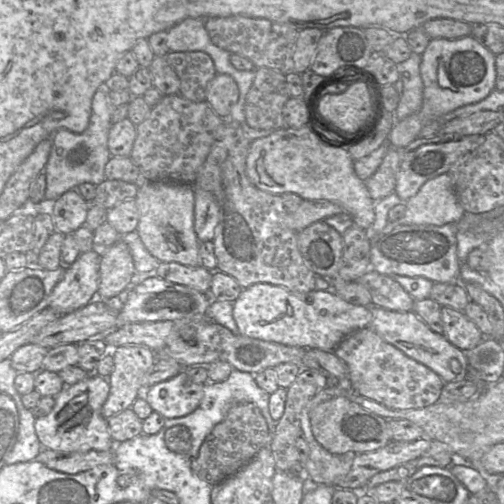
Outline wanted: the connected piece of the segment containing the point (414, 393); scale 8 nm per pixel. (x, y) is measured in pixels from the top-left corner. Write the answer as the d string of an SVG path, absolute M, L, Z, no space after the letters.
M370 327L357 330L335 348L334 354L348 366L354 391L386 408L396 410L424 408L440 400L445 382L427 366L405 355L384 341Z

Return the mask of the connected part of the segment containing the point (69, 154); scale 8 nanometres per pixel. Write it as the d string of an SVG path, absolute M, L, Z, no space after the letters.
M100 87L92 98L92 111L88 127L81 133L70 130L58 130L51 137L52 148L48 162L45 166L46 173L46 204L51 204L62 194L85 182L94 185L102 183L105 177L105 165L112 157L108 149L108 135L112 124L111 118L115 107L109 97L109 91Z

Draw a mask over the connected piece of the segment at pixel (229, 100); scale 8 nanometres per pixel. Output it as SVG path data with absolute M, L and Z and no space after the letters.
M217 73L206 90L206 102L223 119L228 119L239 98L239 89L229 74Z

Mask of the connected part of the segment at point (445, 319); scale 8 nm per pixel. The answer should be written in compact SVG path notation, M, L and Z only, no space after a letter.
M443 306L441 308L443 336L462 351L477 346L484 338L476 324L463 311Z

